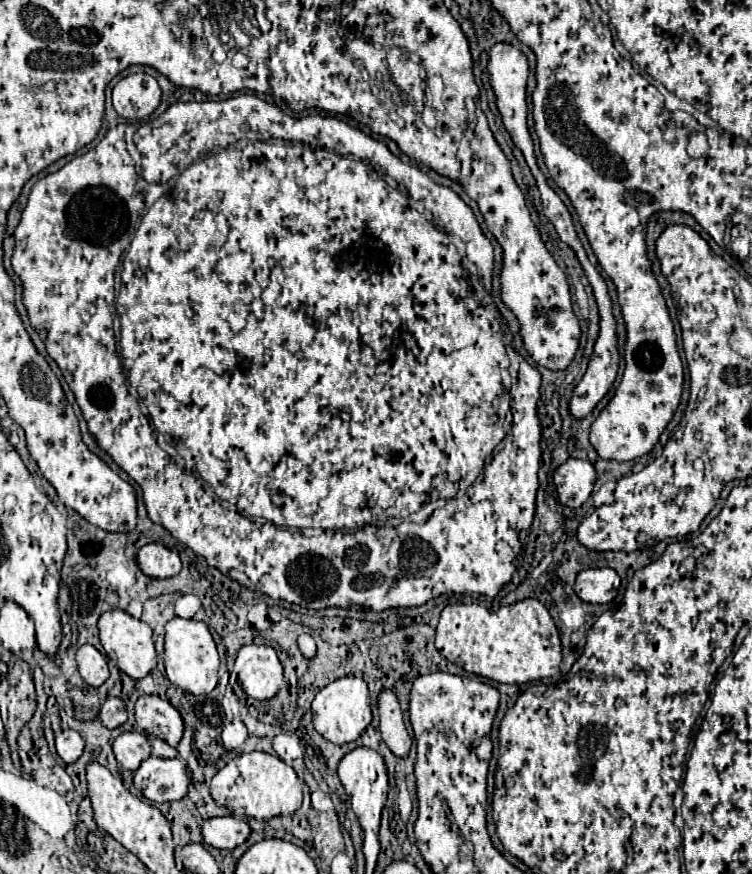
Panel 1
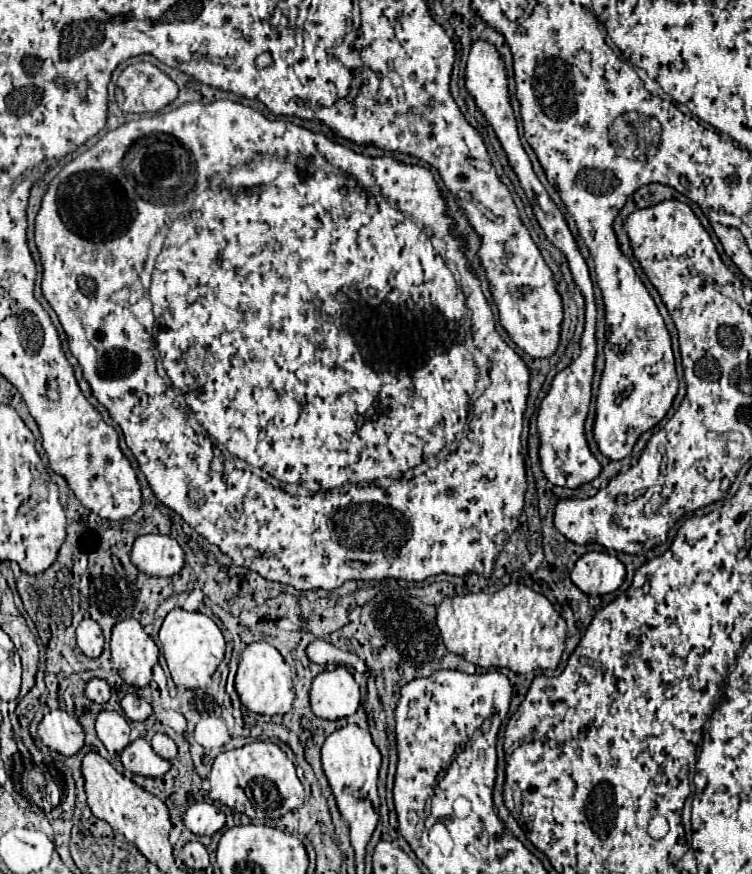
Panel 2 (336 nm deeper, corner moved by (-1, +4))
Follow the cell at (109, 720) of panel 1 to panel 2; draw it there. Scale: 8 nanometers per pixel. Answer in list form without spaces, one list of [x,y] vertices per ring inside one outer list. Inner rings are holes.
[[[93,677],[93,679],[89,679],[87,685],[85,685],[85,695],[87,695],[91,701],[95,701],[95,703],[105,703],[105,701],[109,701],[111,687],[107,685],[107,681]]]

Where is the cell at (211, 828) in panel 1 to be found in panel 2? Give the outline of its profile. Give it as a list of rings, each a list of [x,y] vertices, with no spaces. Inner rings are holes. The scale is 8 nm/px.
[[[193,803],[183,815],[183,823],[195,835],[213,835],[225,825],[225,813],[213,803]]]

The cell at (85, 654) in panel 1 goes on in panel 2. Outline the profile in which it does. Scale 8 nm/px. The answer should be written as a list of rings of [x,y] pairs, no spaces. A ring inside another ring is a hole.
[[[83,619],[77,627],[77,645],[87,657],[99,657],[103,651],[103,633],[93,619]]]

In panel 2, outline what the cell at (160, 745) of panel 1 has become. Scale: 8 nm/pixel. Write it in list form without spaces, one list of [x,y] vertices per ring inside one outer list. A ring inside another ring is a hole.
[[[155,733],[153,739],[151,739],[151,747],[163,759],[173,761],[177,757],[177,745],[175,745],[175,741],[169,735],[165,735],[165,733]]]

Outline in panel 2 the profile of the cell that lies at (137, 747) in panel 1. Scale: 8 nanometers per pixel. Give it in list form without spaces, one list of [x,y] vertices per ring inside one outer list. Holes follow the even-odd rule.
[[[101,711],[95,721],[95,729],[103,745],[111,755],[119,755],[129,745],[131,727],[117,711]]]

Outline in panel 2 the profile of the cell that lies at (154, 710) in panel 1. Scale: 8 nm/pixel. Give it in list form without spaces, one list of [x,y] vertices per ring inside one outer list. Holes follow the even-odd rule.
[[[129,693],[129,695],[125,695],[121,699],[121,709],[131,721],[145,721],[153,711],[151,705],[143,697],[139,697],[135,693]]]

